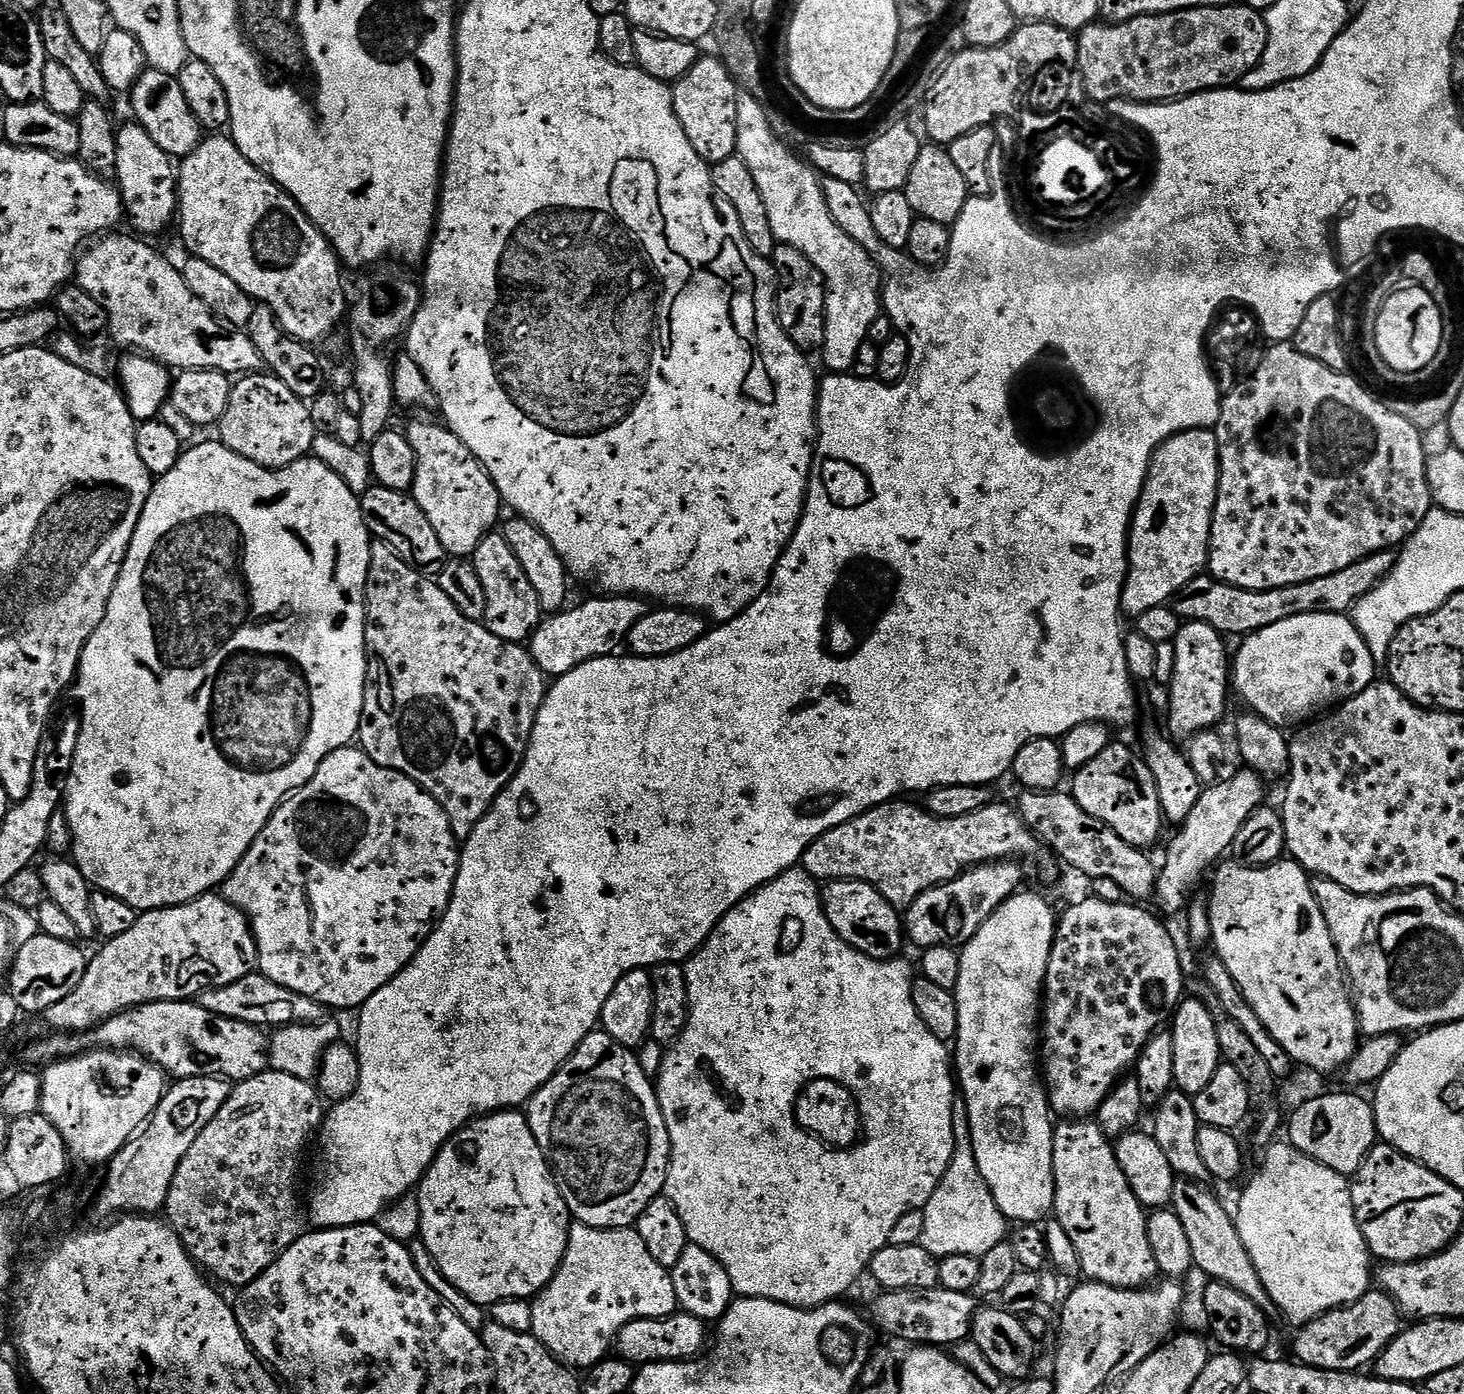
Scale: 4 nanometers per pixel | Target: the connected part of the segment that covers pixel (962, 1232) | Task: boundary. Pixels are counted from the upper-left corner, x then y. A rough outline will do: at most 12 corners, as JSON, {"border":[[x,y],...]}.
{"border":[[954,1102],[954,1158],[922,1209],[919,1245],[982,1257],[1007,1239]]}

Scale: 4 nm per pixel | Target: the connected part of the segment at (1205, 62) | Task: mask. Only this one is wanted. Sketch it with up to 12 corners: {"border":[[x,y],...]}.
{"border":[[1234,2],[1076,36],[1092,100],[1137,104],[1239,85],[1268,45]]}

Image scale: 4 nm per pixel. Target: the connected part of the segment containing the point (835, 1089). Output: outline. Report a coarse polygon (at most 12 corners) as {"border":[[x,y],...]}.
{"border":[[808,1076],[792,1124],[821,1154],[868,1144],[864,1104],[836,1076]]}

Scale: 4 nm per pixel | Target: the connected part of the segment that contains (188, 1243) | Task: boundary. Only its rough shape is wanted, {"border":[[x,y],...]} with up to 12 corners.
{"border":[[269,1070],[178,1162],[167,1223],[233,1289],[300,1237],[326,1104]]}

